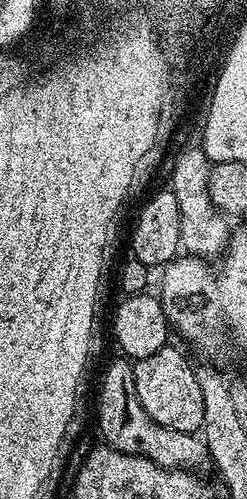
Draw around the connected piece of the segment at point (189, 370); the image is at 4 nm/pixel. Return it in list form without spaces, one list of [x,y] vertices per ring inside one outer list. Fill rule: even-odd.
[[[170,343],[155,351],[155,355],[147,355],[147,359],[132,362],[135,395],[139,395],[139,403],[143,403],[143,411],[147,411],[147,415],[151,415],[151,419],[155,419],[159,427],[171,427],[171,431],[197,435],[205,428],[203,391],[199,388],[194,362],[189,362],[175,345]]]

